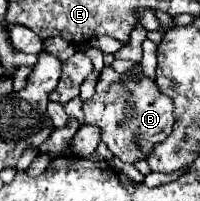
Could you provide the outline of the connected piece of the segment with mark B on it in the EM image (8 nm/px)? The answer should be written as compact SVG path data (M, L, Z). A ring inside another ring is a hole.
M111 66L103 68L97 82L97 92L83 104L83 112L85 124L99 126L103 142L121 162L127 164L145 160L147 150L163 142L163 138L171 134L173 126L173 100L165 96L151 78L143 76L139 82L131 82L131 78L127 78L127 86L123 86L123 74L115 72Z

